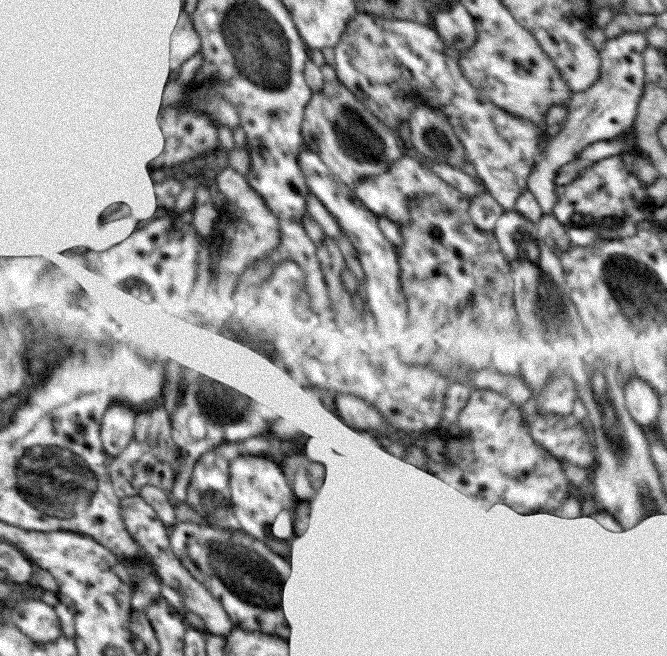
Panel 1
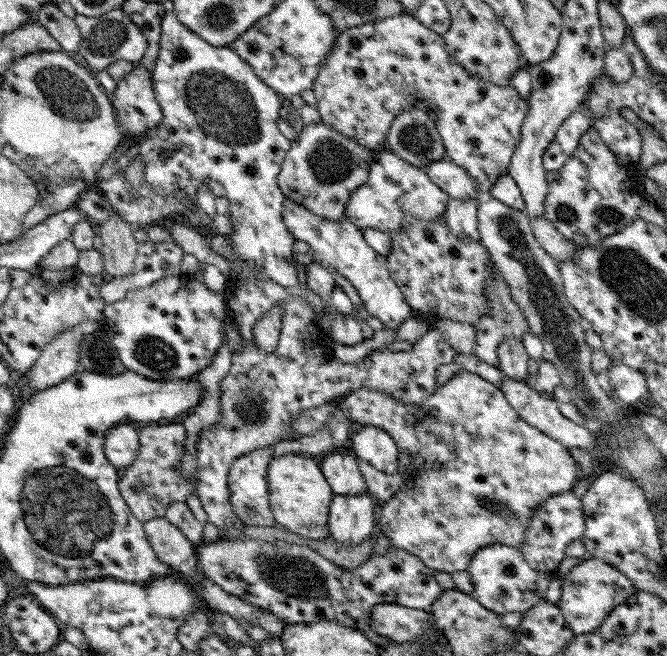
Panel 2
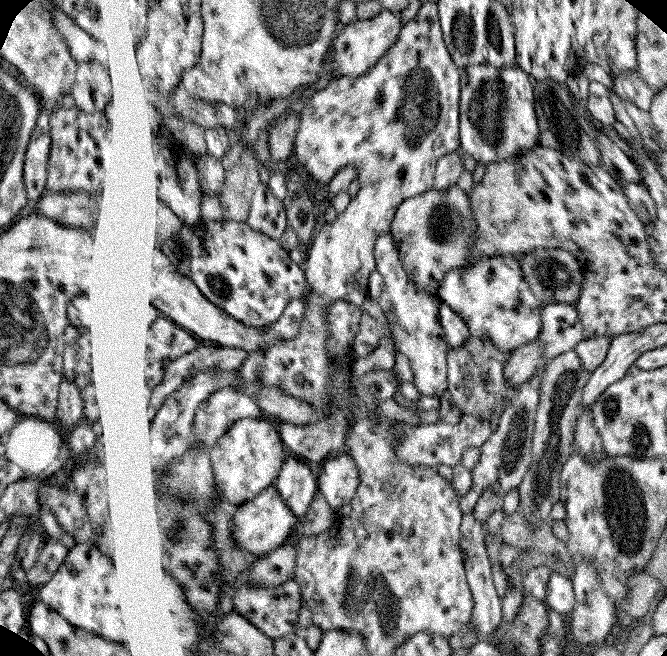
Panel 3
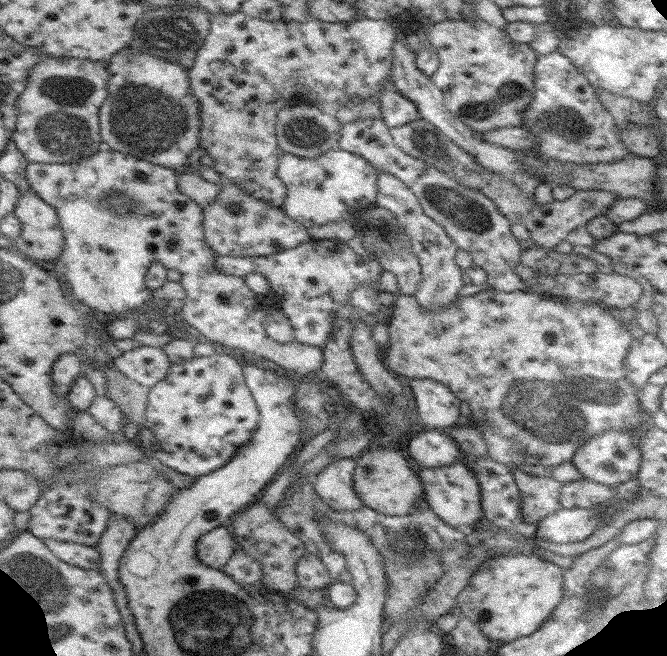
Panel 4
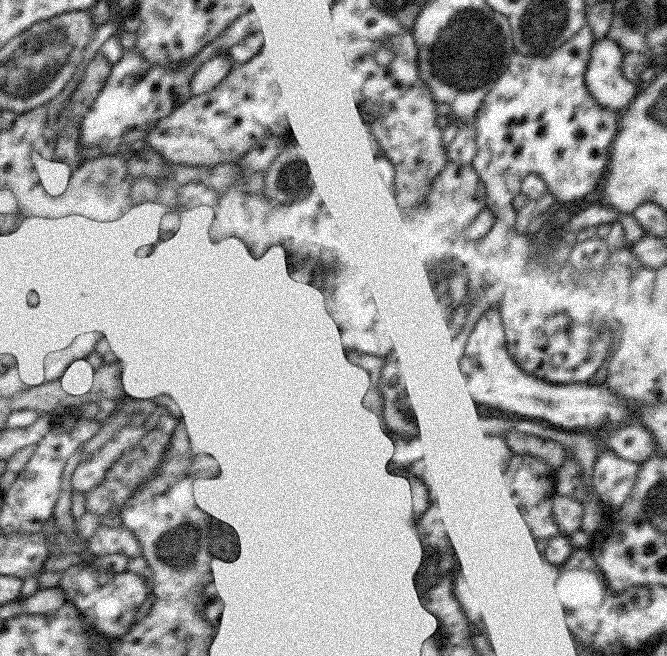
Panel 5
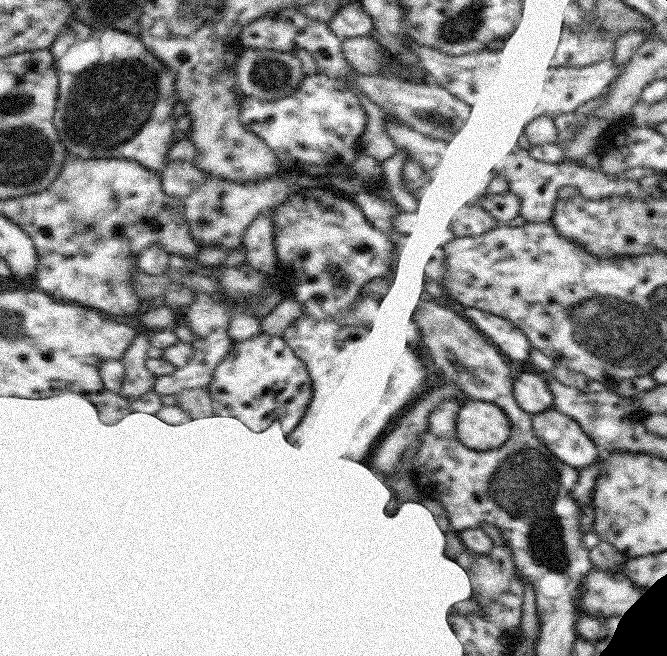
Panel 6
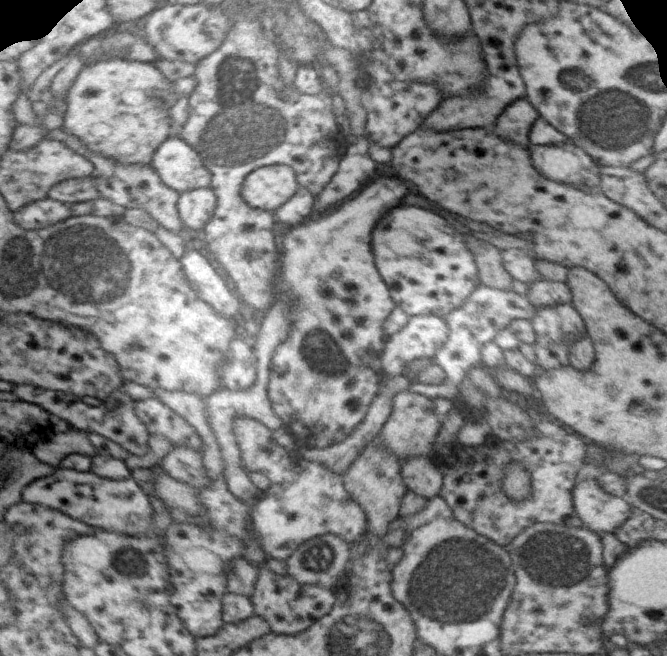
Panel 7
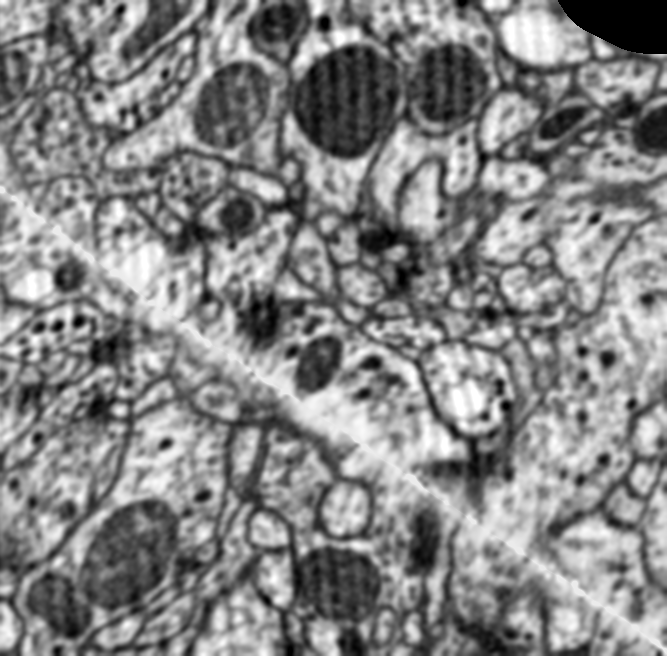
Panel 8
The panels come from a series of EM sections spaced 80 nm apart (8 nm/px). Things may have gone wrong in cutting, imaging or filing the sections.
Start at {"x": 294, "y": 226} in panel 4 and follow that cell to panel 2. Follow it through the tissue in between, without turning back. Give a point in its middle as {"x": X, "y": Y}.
{"x": 324, "y": 168}

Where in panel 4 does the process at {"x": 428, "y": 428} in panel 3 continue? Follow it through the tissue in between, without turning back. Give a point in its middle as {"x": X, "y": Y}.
{"x": 442, "y": 279}

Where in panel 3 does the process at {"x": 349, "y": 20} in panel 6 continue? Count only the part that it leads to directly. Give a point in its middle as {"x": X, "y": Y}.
{"x": 593, "y": 350}

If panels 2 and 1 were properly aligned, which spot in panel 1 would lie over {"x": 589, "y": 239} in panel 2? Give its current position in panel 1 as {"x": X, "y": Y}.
{"x": 596, "y": 245}

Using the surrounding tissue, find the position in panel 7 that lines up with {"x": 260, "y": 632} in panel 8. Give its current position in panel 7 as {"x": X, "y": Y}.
{"x": 141, "y": 127}

